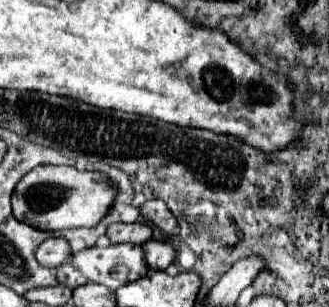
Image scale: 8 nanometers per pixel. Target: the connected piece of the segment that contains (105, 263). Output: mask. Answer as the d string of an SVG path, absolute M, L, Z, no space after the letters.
M111 244L107 248L91 246L73 252L71 264L89 282L103 284L109 290L117 290L125 282L137 280L149 272L143 250L135 244Z

